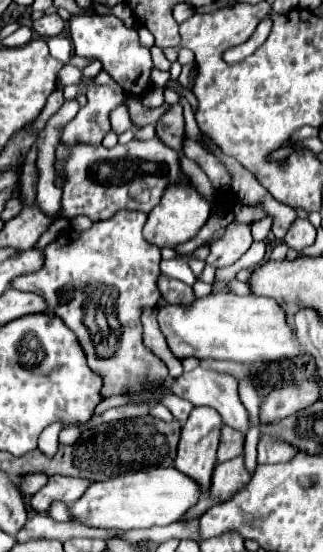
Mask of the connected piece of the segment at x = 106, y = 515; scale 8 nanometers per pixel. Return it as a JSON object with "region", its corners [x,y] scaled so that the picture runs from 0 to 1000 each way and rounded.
{"region":[[[542,846],[467,850],[443,857],[406,857],[350,864],[331,871],[282,875],[263,897],[220,915],[220,929],[245,947],[319,958],[461,958],[480,951],[523,951],[554,944],[591,918],[610,915],[622,882],[604,868],[579,864]]]}

